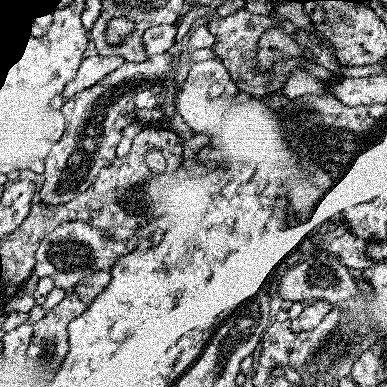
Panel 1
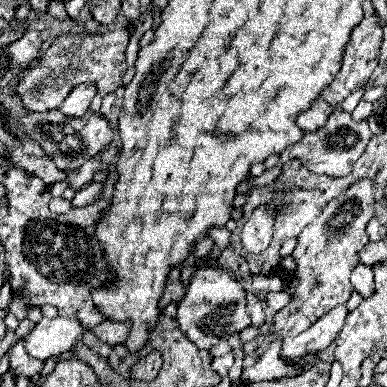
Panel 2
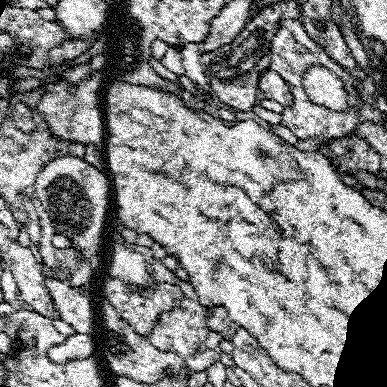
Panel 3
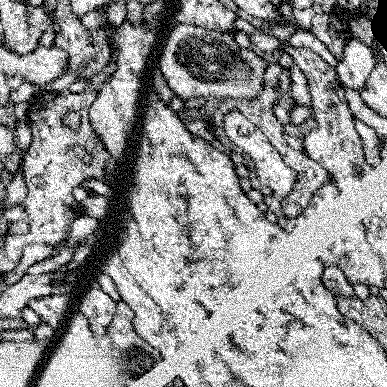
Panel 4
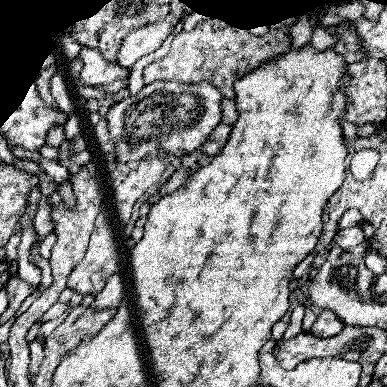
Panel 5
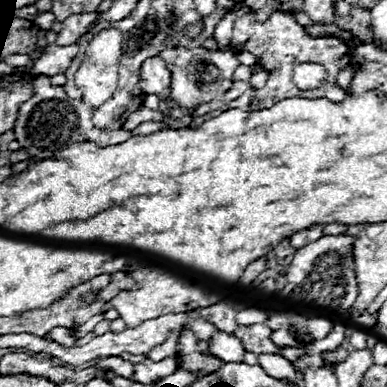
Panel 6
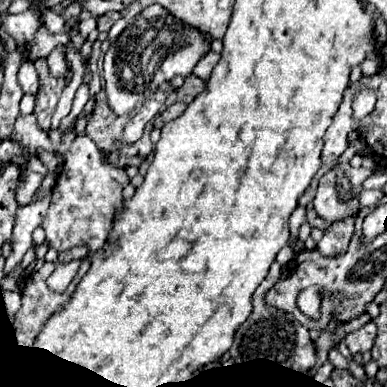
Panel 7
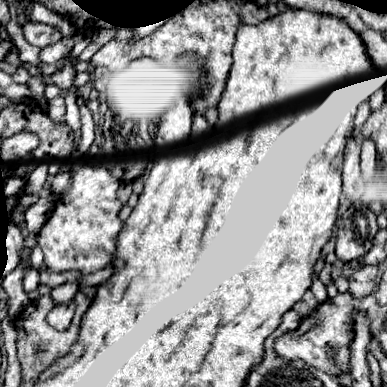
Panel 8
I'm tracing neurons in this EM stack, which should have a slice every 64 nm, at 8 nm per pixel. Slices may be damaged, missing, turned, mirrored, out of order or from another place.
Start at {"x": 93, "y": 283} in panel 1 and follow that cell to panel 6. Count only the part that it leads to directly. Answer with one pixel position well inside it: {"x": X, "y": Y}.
{"x": 117, "y": 281}

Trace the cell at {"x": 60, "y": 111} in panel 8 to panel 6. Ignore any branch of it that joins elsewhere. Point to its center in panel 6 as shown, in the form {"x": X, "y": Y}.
{"x": 286, "y": 338}

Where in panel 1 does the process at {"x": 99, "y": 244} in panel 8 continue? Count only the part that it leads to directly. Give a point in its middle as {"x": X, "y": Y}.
{"x": 77, "y": 249}

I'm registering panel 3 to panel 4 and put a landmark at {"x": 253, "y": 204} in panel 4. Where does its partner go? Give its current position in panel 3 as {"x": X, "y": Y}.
{"x": 167, "y": 256}

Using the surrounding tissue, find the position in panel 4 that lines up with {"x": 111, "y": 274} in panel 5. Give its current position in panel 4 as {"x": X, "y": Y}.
{"x": 341, "y": 269}

